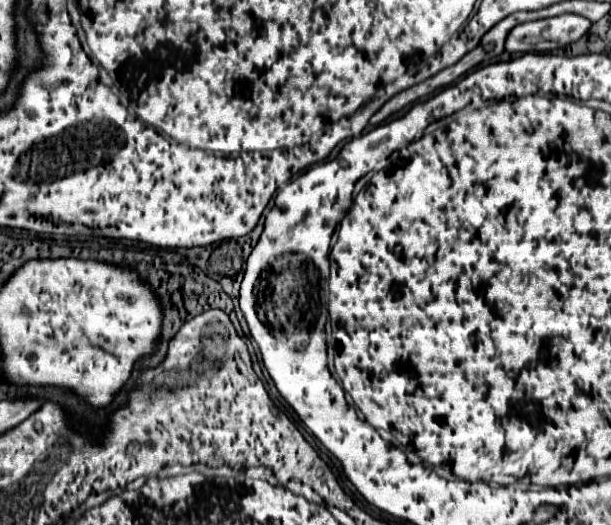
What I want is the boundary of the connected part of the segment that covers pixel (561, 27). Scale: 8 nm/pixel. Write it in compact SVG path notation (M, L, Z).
M558 15L514 27L506 39L510 53L550 53L578 41L590 29L590 21L580 15Z

